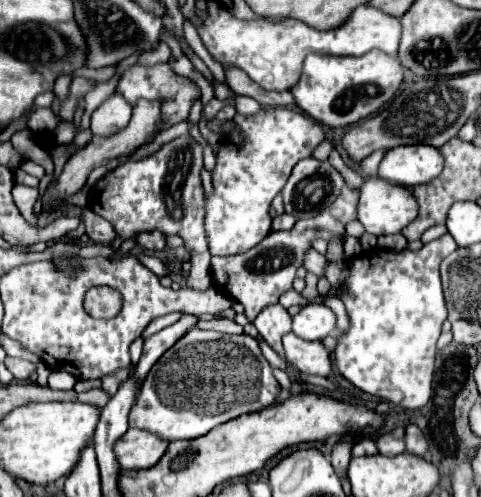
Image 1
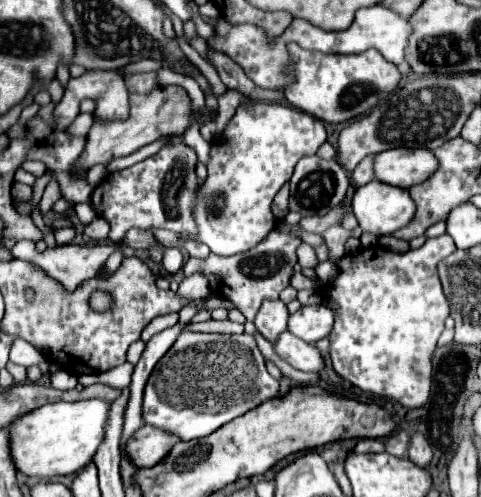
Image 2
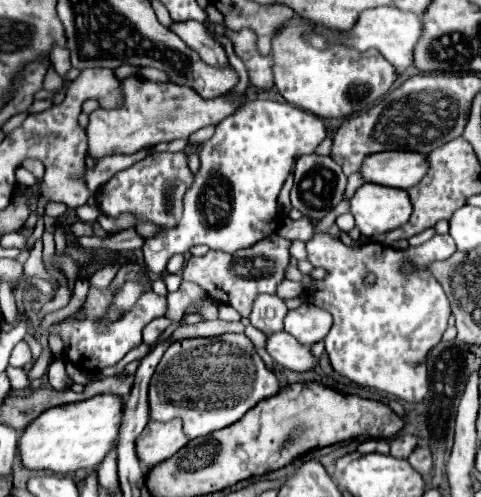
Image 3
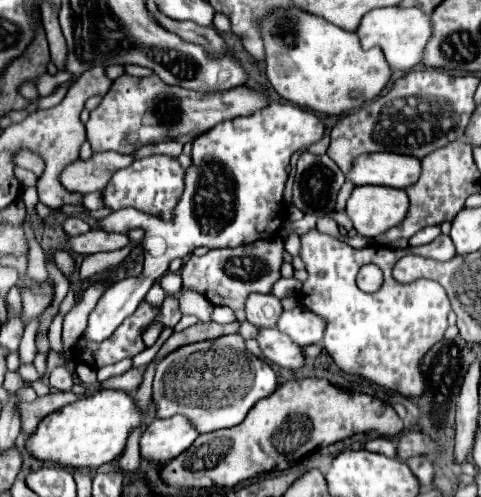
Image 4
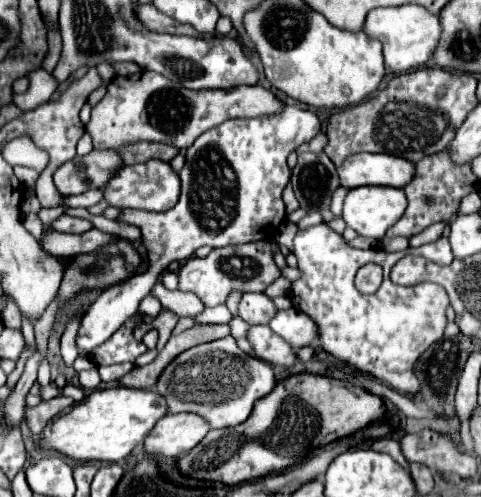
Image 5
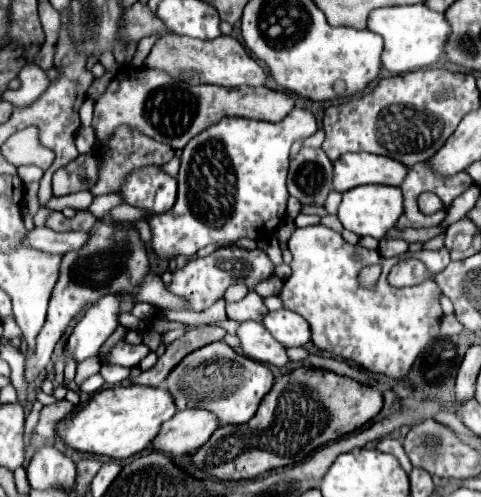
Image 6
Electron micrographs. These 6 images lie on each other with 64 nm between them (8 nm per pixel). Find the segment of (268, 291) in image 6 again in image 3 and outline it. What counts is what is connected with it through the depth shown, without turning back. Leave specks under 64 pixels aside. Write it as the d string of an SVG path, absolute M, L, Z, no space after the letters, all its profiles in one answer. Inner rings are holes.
M284 280L280 286L278 286L278 296L282 300L290 300L290 298L296 298L300 296L302 292L302 286L298 282L290 282L290 280Z

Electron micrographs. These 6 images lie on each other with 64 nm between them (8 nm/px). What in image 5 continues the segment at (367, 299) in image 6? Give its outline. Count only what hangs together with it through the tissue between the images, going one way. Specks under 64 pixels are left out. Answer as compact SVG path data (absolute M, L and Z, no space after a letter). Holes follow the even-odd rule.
M318 224L300 230L294 238L294 250L302 278L292 282L290 300L294 308L312 316L320 328L318 344L336 360L388 382L400 394L418 394L420 384L414 374L414 364L422 352L442 338L446 328L448 294L434 282L420 282L414 286L398 286L390 280L390 268L406 254L424 256L436 264L450 264L454 260L448 238L438 238L420 248L404 252L386 252L382 248L356 250L336 234L330 226ZM374 262L384 268L384 282L376 294L362 294L354 286L354 276L360 266Z

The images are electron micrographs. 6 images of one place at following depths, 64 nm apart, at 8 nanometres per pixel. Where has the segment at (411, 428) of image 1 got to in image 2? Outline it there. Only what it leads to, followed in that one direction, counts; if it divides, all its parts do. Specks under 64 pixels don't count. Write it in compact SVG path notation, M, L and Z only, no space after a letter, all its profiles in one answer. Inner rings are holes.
M414 432L414 434L410 436L408 458L412 458L418 466L428 466L430 460L432 460L432 448L430 448L428 440L426 440L420 432Z

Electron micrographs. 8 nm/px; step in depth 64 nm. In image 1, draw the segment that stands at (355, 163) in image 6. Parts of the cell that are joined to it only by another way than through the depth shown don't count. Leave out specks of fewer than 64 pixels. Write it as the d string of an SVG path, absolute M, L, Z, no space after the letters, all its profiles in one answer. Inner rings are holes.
M428 144L400 146L388 150L378 174L400 186L416 186L432 180L444 168L444 156L440 148Z

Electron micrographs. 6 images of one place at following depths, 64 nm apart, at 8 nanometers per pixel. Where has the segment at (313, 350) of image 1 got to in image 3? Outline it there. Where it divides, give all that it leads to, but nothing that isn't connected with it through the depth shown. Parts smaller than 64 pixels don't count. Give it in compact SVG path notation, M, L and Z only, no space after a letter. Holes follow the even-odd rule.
M288 332L272 334L268 338L266 350L280 366L294 370L294 372L308 372L308 370L314 370L314 366L316 366L316 358L312 356L310 348L300 344Z

